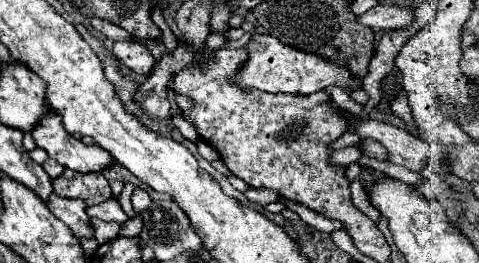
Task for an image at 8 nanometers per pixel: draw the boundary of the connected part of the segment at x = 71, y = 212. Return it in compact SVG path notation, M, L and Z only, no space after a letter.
M52 192L46 204L48 204L50 212L56 218L60 218L74 232L74 236L92 238L92 228L88 228L90 218L86 214L84 202L76 202L76 200L70 200L70 198L60 198L58 194Z

